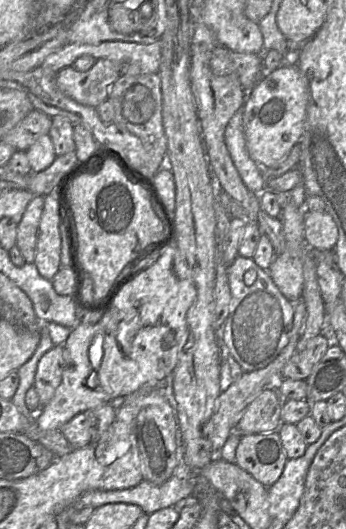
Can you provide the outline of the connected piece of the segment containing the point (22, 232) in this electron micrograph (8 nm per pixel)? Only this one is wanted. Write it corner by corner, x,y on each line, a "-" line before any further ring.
35,195
27,205
21,221
17,225
16,246
26,263
34,263
38,228
44,208
44,197

